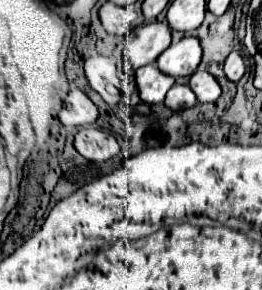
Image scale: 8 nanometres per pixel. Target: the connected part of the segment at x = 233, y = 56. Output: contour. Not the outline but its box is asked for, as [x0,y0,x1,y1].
[225,51,245,83]

